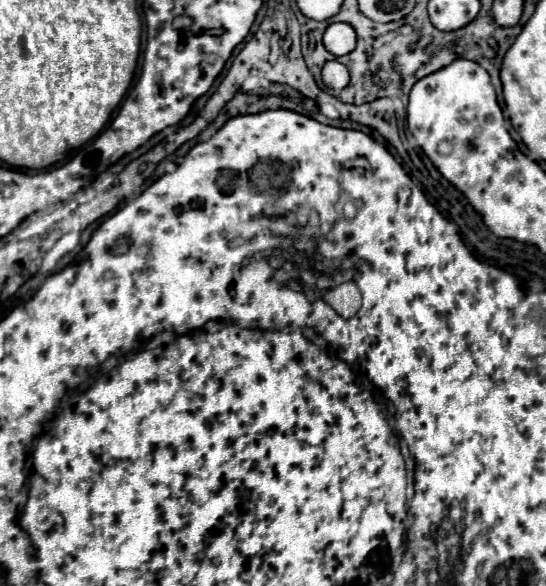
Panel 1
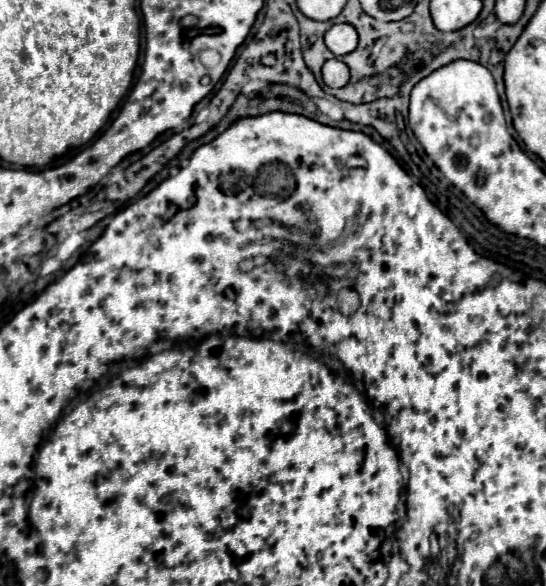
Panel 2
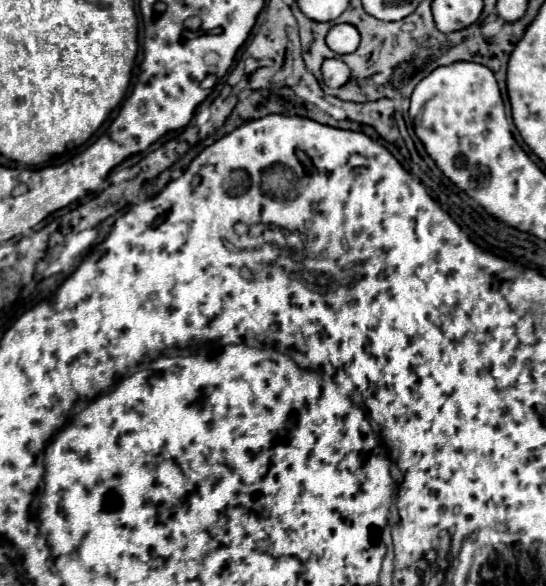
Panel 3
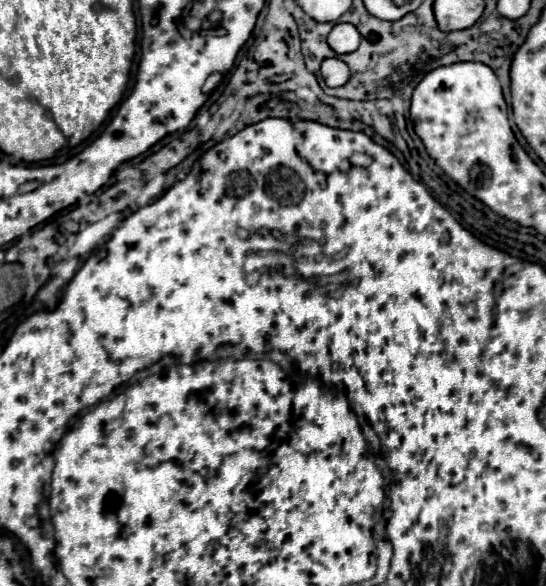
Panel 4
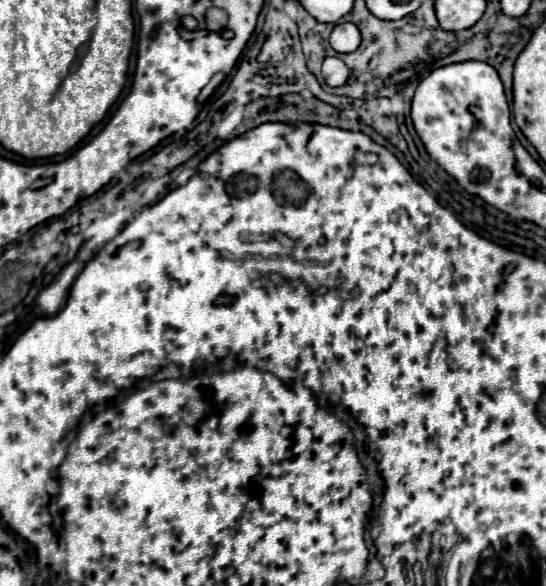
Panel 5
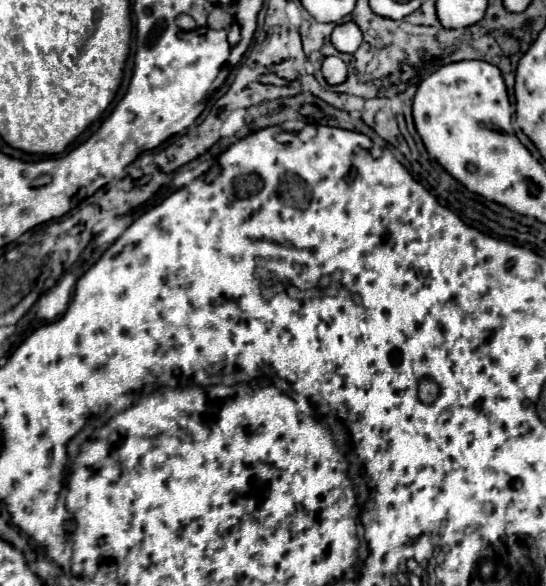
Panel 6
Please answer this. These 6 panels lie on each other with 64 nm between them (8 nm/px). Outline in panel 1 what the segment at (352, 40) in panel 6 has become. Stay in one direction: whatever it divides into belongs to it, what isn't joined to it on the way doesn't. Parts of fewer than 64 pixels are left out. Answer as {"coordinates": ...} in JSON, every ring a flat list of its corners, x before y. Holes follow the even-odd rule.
{"coordinates":[[330,24,324,32,324,46,334,56,344,56,356,48,356,32,350,24]]}

